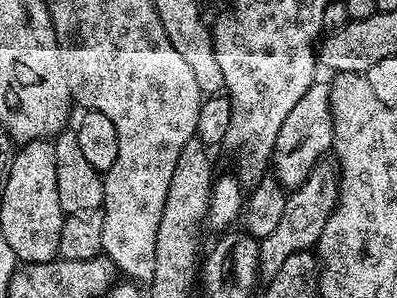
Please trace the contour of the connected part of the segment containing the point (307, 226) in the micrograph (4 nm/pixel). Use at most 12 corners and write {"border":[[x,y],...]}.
{"border":[[323,159],[287,196],[259,244],[258,275],[271,281],[313,250],[338,206],[340,170]]}

